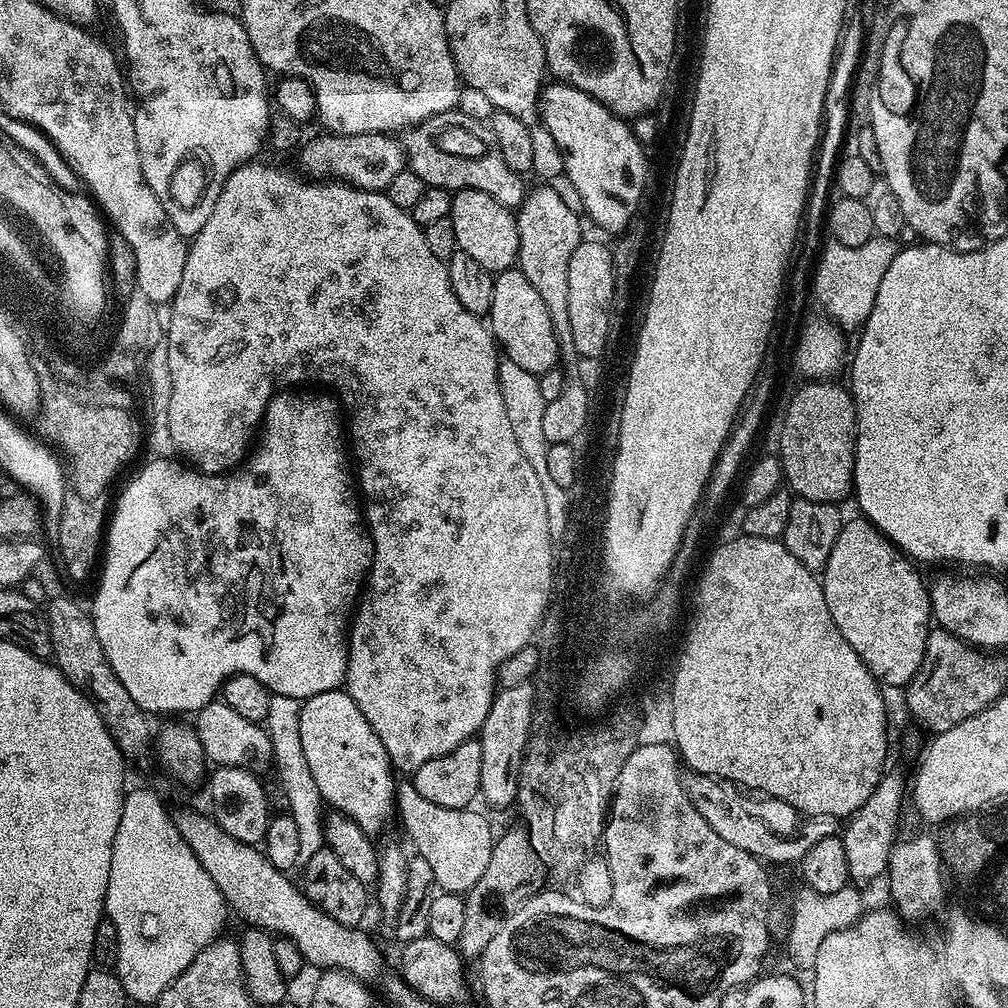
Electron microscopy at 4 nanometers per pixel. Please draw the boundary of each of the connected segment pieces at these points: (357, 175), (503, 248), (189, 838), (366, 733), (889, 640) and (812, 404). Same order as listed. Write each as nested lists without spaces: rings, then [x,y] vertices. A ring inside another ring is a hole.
[[[322,132],[320,136],[307,139],[298,155],[307,175],[314,178],[332,177],[368,192],[387,191],[391,179],[404,172],[408,166],[403,141],[395,135],[380,132],[367,132],[364,135]]]
[[[462,188],[452,197],[450,219],[454,226],[457,249],[470,254],[470,258],[474,258],[478,266],[493,274],[517,267],[520,259],[520,243],[513,209],[502,206],[502,202],[498,202],[482,190]]]
[[[176,812],[174,816],[178,830],[194,850],[202,870],[214,878],[214,886],[224,895],[225,905],[232,908],[245,921],[245,925],[264,928],[280,938],[287,938],[302,950],[309,965],[317,964],[320,970],[339,970],[348,972],[354,978],[373,982],[384,968],[384,960],[372,940],[359,927],[351,928],[334,922],[330,914],[321,908],[315,908],[299,887],[291,884],[289,873],[281,872],[266,859],[259,847],[246,844],[242,840],[230,838],[222,826],[218,826],[211,815],[200,812]],[[316,920],[322,927],[328,928],[328,936],[316,941]]]
[[[344,690],[314,694],[300,705],[298,731],[302,733],[302,750],[306,754],[306,762],[310,762],[310,774],[314,774],[321,801],[329,809],[349,816],[372,838],[378,837],[379,832],[387,826],[388,819],[391,816],[393,819],[398,780],[386,754],[386,746],[382,746],[378,734],[370,730],[370,722],[362,718],[362,710],[358,710],[354,698],[350,698]]]
[[[845,519],[841,523],[840,533],[834,542],[834,550],[830,550],[830,558],[826,558],[826,566],[822,573],[822,587],[826,598],[826,606],[830,610],[830,618],[834,618],[834,622],[838,626],[842,638],[846,638],[846,642],[850,642],[850,646],[854,646],[854,654],[858,654],[858,658],[862,658],[862,662],[868,667],[873,678],[881,685],[887,686],[889,684],[892,688],[903,689],[914,678],[914,674],[918,672],[918,666],[922,664],[922,658],[925,652],[928,651],[928,633],[930,631],[930,621],[932,620],[930,588],[927,583],[924,585],[924,580],[920,577],[921,569],[909,560],[899,548],[895,548],[869,520],[855,519]]]
[[[816,378],[811,382],[804,382],[793,394],[792,401],[784,412],[784,425],[780,428],[778,455],[787,487],[799,499],[839,505],[840,500],[849,499],[852,490],[856,453],[856,404],[852,400],[851,391],[845,385],[843,388],[840,384],[832,383],[836,382],[828,378]]]

